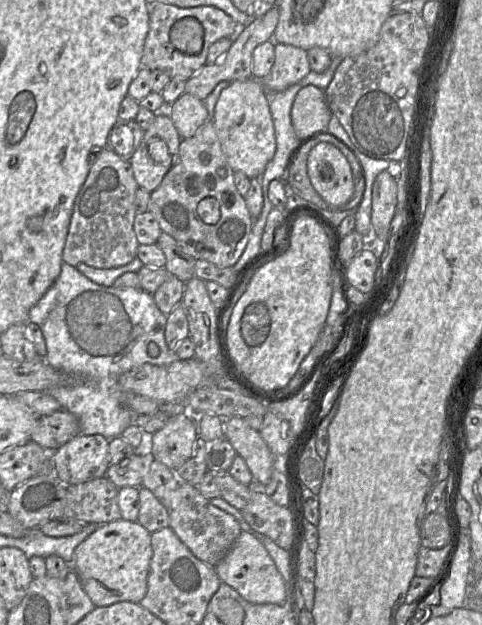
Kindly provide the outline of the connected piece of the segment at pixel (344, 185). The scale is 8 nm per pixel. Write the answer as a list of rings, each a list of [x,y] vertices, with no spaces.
[[[328,142],[316,144],[307,158],[307,171],[315,191],[331,206],[343,206],[354,193],[350,164],[342,152]]]

